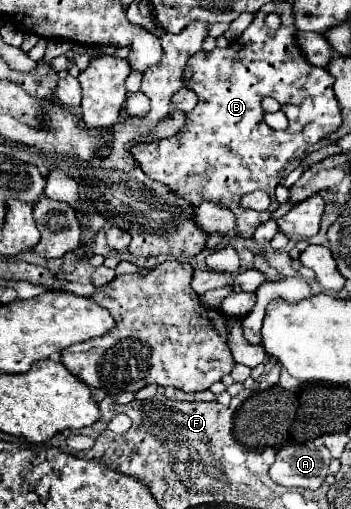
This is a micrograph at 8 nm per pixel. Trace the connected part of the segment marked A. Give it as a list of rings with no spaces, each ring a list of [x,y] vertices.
[[[315,440],[283,446],[269,468],[269,476],[285,488],[317,490],[329,474],[329,460],[329,450]]]

